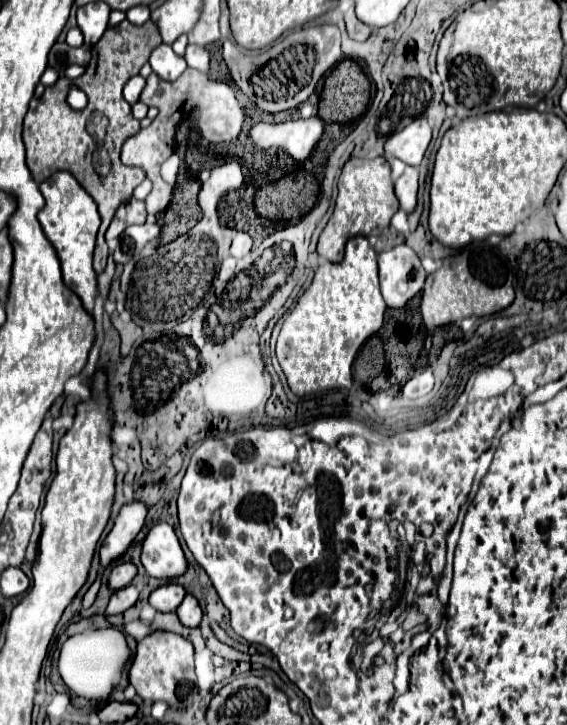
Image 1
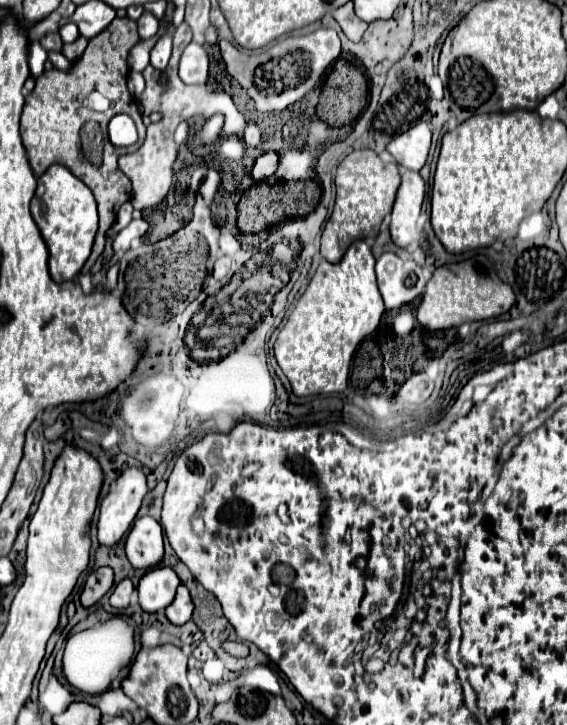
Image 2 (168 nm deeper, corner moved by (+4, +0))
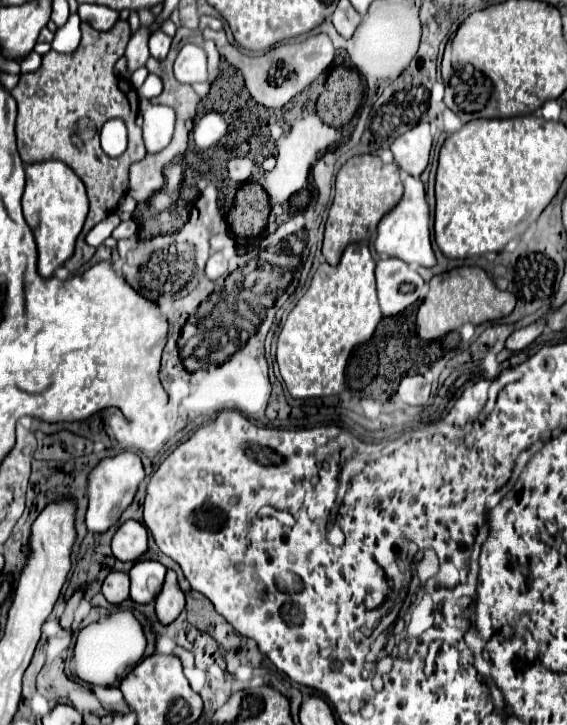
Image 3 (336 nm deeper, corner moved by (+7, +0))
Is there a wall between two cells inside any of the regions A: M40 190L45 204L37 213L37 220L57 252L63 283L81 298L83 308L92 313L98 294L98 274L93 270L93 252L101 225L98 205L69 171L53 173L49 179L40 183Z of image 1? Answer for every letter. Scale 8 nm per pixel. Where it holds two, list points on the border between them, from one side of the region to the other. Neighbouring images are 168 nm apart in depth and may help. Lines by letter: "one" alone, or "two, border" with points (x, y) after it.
A: one

